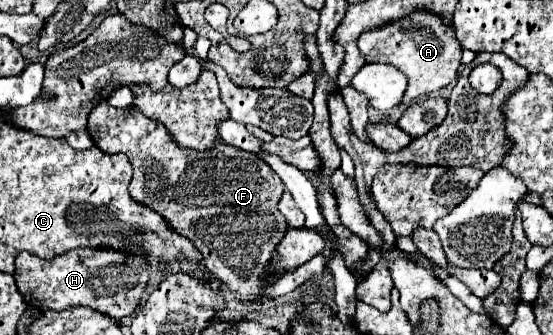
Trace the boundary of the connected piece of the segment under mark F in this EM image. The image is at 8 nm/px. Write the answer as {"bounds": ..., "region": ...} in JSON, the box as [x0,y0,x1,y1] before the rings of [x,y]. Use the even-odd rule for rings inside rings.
{"bounds":[88,102,288,302],"region":[[[100,102],[90,112],[88,134],[102,152],[122,152],[130,158],[134,168],[130,196],[158,212],[180,236],[186,236],[202,254],[208,272],[220,278],[240,302],[258,302],[260,290],[284,274],[266,272],[274,248],[288,230],[286,218],[278,212],[284,184],[258,156],[224,142],[208,152],[182,150],[160,122],[150,120],[134,106],[114,108],[108,102]],[[194,168],[196,176],[186,176]]]}

